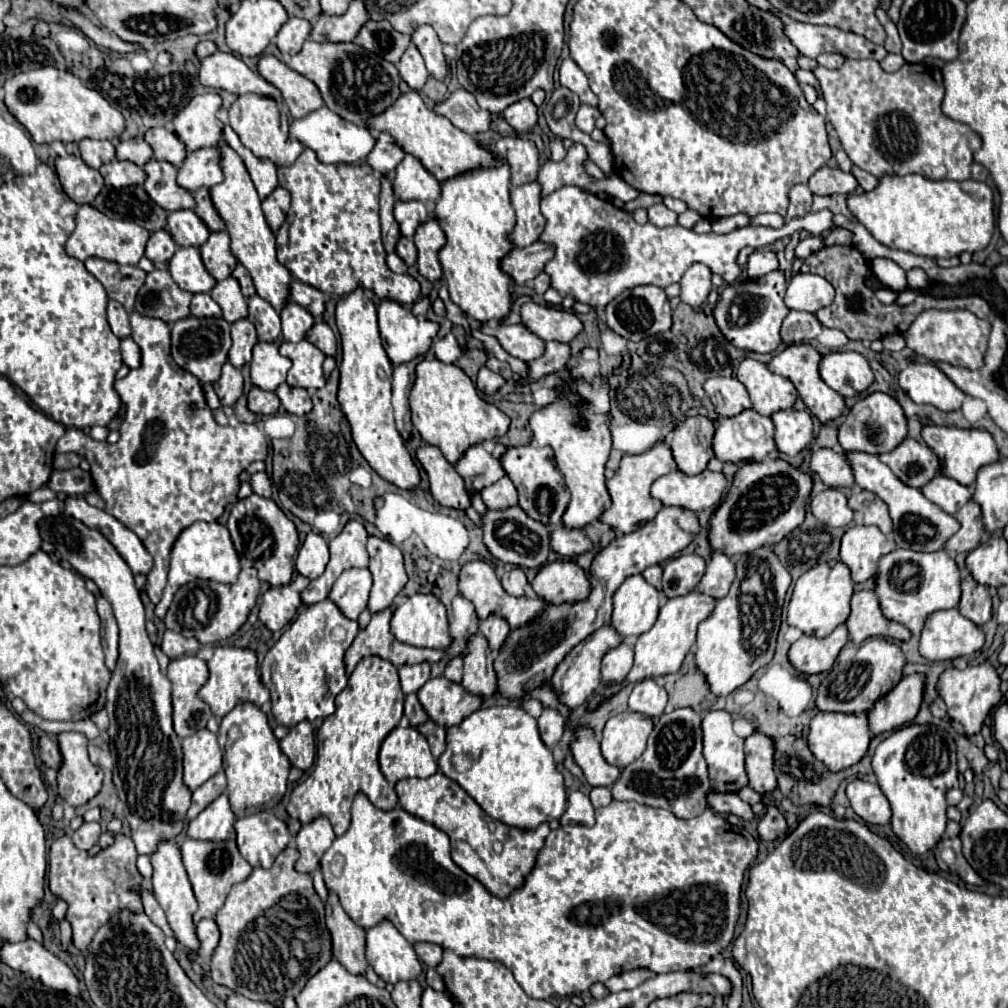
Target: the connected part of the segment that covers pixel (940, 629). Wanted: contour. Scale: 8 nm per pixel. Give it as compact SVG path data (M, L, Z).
M957 608L933 612L921 632L919 652L923 658L937 660L955 660L959 656L969 656L977 652L985 642L983 630L969 622Z

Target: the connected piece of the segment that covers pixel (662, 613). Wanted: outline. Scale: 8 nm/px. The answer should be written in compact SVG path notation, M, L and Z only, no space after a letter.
M689 592L685 596L677 596L677 598L669 598L663 608L659 610L659 618L657 622L653 624L653 628L645 634L639 636L637 644L635 644L635 664L629 672L629 678L621 684L621 686L609 686L601 692L597 692L589 706L595 706L601 696L611 696L615 692L619 692L625 684L629 682L639 682L643 678L655 678L655 676L663 676L663 674L673 674L679 670L685 654L691 650L691 646L695 644L695 632L697 632L697 624L703 622L705 618L709 618L713 614L713 608L715 608L715 598L707 596L707 594L701 594L701 592Z

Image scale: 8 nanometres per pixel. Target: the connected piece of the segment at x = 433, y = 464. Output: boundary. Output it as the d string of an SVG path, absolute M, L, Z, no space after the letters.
M421 446L417 458L429 476L429 488L433 498L447 508L467 510L471 506L471 490L435 446Z

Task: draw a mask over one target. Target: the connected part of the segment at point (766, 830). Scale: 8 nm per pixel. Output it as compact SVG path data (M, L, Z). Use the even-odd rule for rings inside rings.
M769 806L767 812L763 814L763 818L759 820L757 832L759 832L761 840L765 840L765 842L775 842L775 840L783 838L787 832L787 824L785 824L783 814L777 808Z

